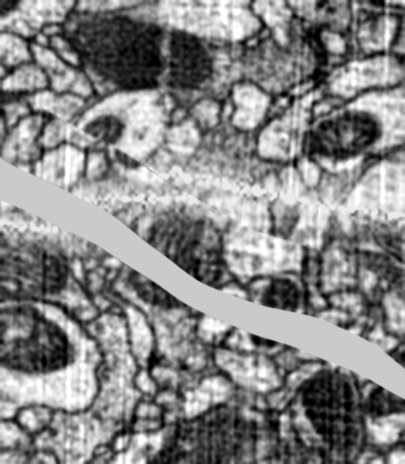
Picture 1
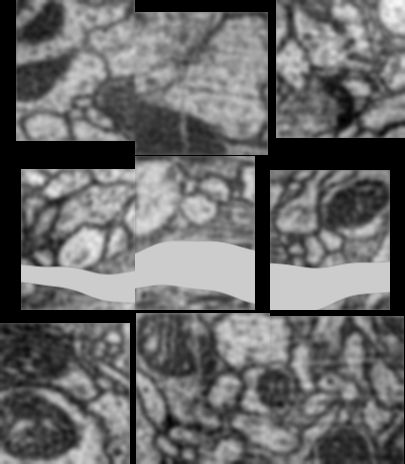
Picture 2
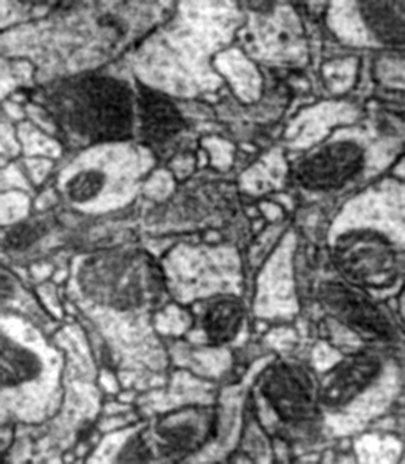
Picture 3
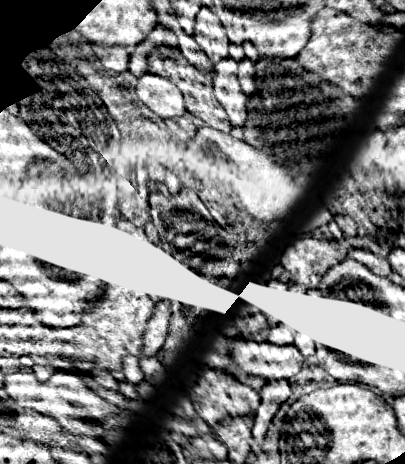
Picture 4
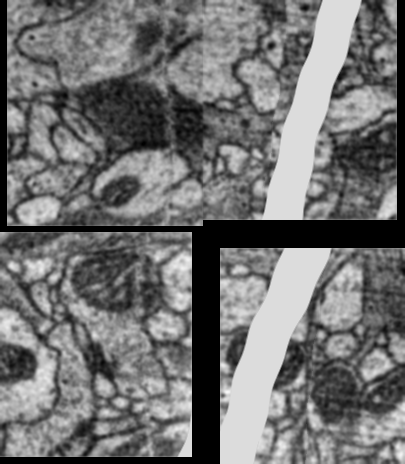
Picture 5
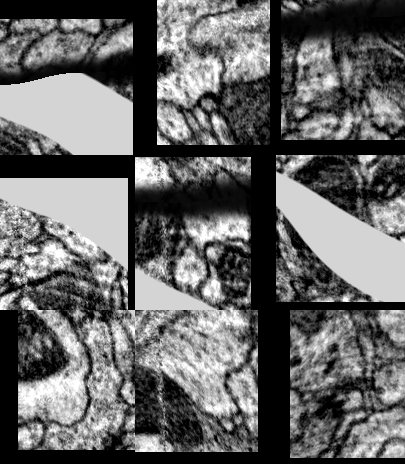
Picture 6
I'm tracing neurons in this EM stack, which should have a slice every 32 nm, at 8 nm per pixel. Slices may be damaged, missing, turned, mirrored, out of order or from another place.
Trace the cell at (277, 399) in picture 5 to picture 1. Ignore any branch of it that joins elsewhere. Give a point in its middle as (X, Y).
(254, 372)

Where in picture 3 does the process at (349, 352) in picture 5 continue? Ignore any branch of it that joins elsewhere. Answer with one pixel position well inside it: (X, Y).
(279, 339)

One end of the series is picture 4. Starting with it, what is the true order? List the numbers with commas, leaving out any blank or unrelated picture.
4, 2, 1, 6, 3, 5

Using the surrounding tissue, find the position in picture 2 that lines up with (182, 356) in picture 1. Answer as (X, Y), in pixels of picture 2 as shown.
(196, 419)

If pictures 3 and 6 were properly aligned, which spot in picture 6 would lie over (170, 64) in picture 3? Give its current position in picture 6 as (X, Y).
(191, 364)

